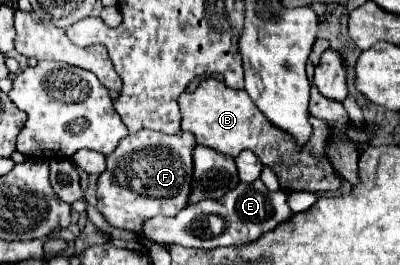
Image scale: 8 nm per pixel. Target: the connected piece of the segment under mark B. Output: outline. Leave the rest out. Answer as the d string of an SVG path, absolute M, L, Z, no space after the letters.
M206 78L200 86L188 94L184 92L178 100L182 112L182 130L188 130L196 136L196 142L208 146L212 150L224 152L226 156L236 158L242 150L252 150L260 162L278 176L280 186L288 192L294 190L308 190L308 192L322 192L322 190L340 190L342 176L328 160L326 148L332 138L332 126L316 116L310 116L312 136L306 144L298 144L294 136L270 124L270 120L260 114L256 104L252 104L250 96L244 90L230 90L216 78Z

